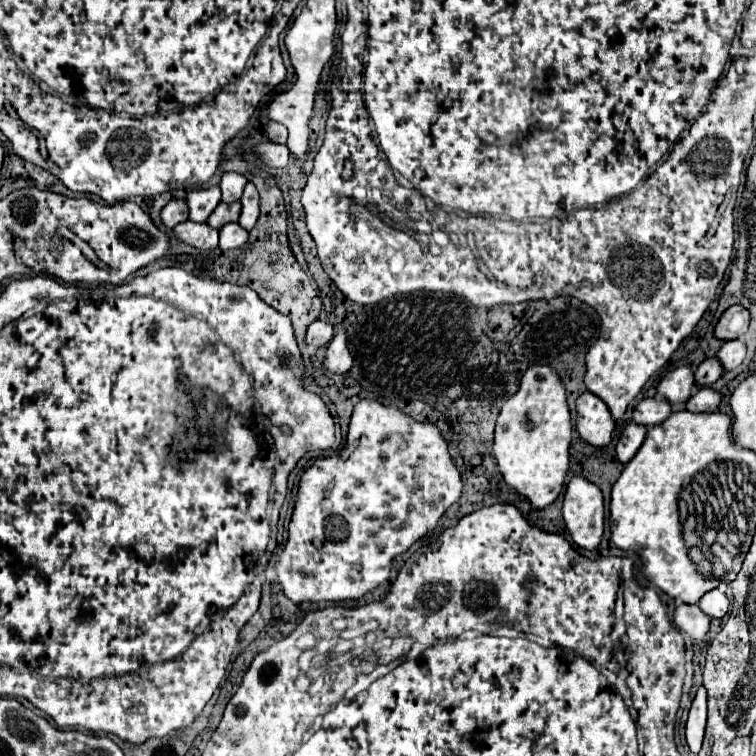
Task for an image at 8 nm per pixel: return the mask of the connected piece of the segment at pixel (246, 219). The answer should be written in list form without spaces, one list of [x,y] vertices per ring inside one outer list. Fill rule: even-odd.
[[[252,182],[246,184],[244,188],[244,194],[240,198],[242,202],[242,214],[240,214],[240,220],[238,224],[246,230],[252,230],[254,224],[258,222],[258,216],[260,216],[260,200],[258,200],[258,190]]]

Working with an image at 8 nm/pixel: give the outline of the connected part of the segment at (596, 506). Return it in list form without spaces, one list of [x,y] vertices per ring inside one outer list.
[[[574,476],[564,494],[562,518],[572,540],[586,550],[594,550],[604,534],[604,498],[600,488],[584,476]]]

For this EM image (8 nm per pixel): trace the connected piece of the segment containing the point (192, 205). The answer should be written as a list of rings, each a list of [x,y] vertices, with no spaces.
[[[210,186],[210,188],[194,190],[186,196],[186,202],[188,202],[188,208],[190,208],[190,220],[206,222],[208,216],[212,214],[212,210],[220,202],[220,188]]]

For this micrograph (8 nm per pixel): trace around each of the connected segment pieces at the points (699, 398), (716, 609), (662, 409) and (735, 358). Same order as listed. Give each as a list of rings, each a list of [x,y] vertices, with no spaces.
[[[698,388],[696,394],[692,394],[686,402],[686,410],[690,412],[716,412],[720,404],[720,394],[712,388]]]
[[[718,588],[706,592],[706,594],[700,598],[698,604],[700,604],[700,608],[702,608],[708,616],[712,616],[712,618],[724,618],[724,614],[728,612],[728,606],[730,606],[728,596],[726,596],[722,590],[718,590]]]
[[[644,396],[634,406],[632,420],[638,422],[638,424],[644,424],[648,428],[652,428],[656,424],[662,424],[670,414],[672,414],[672,404],[668,404],[666,398],[660,398],[660,396],[648,398],[648,396]]]
[[[742,338],[724,342],[720,352],[718,352],[718,358],[720,358],[724,370],[734,370],[746,358],[746,342]]]

